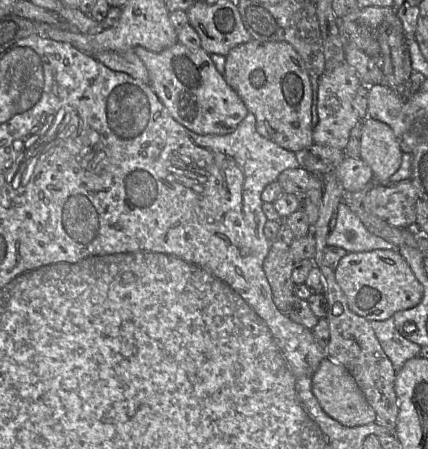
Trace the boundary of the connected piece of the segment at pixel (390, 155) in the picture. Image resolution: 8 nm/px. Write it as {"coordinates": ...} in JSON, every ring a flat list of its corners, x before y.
{"coordinates":[[371,118,362,121,360,158,370,167,377,182,389,184,390,177,400,167,403,152,387,124]]}

